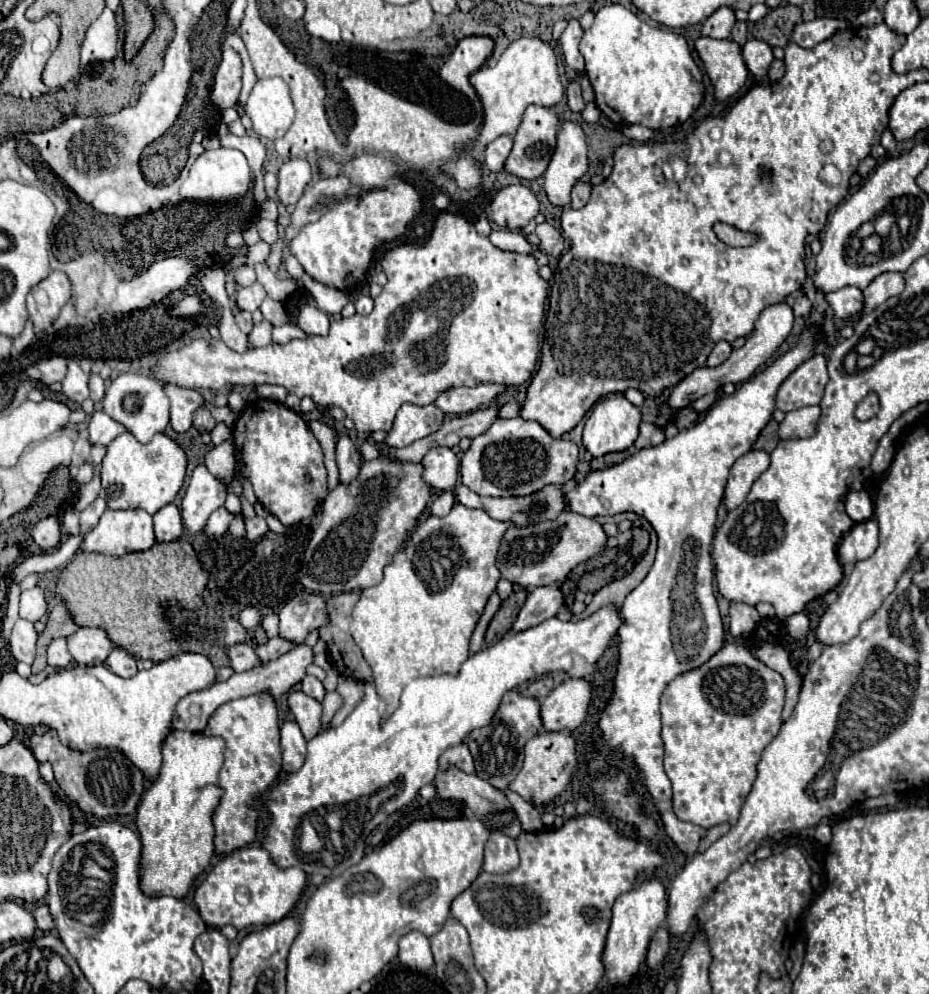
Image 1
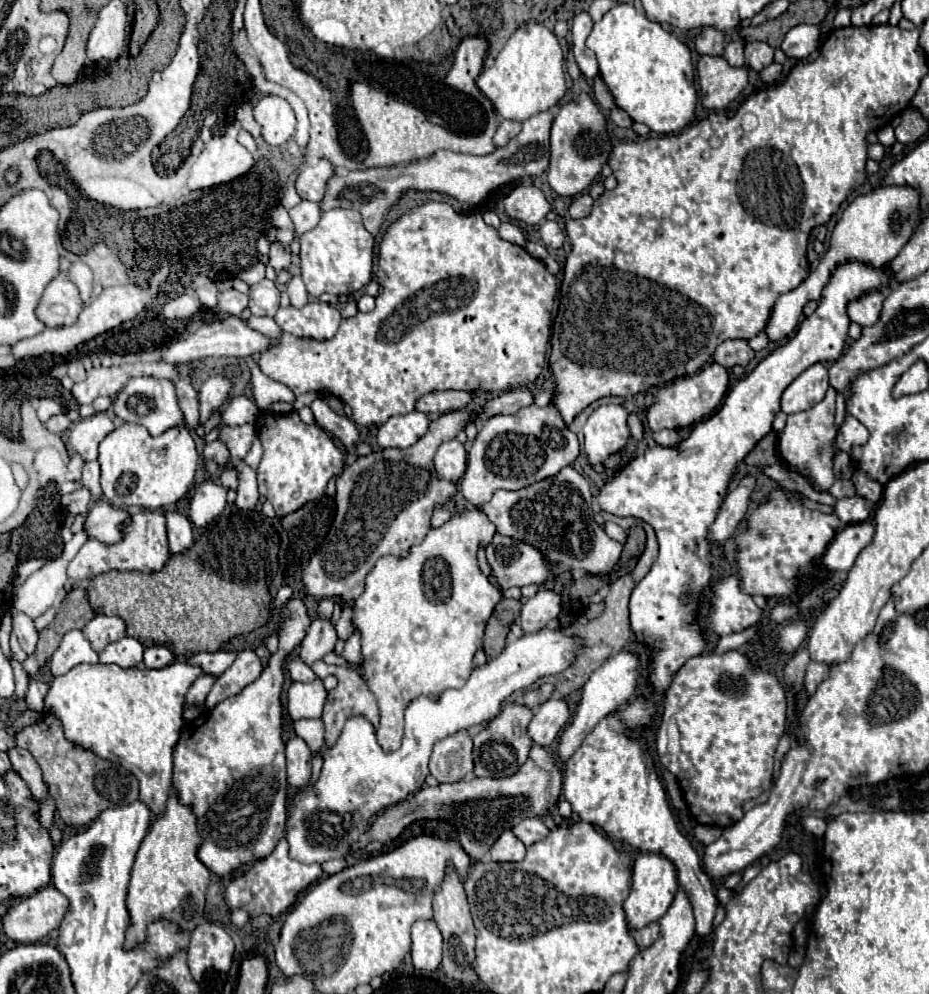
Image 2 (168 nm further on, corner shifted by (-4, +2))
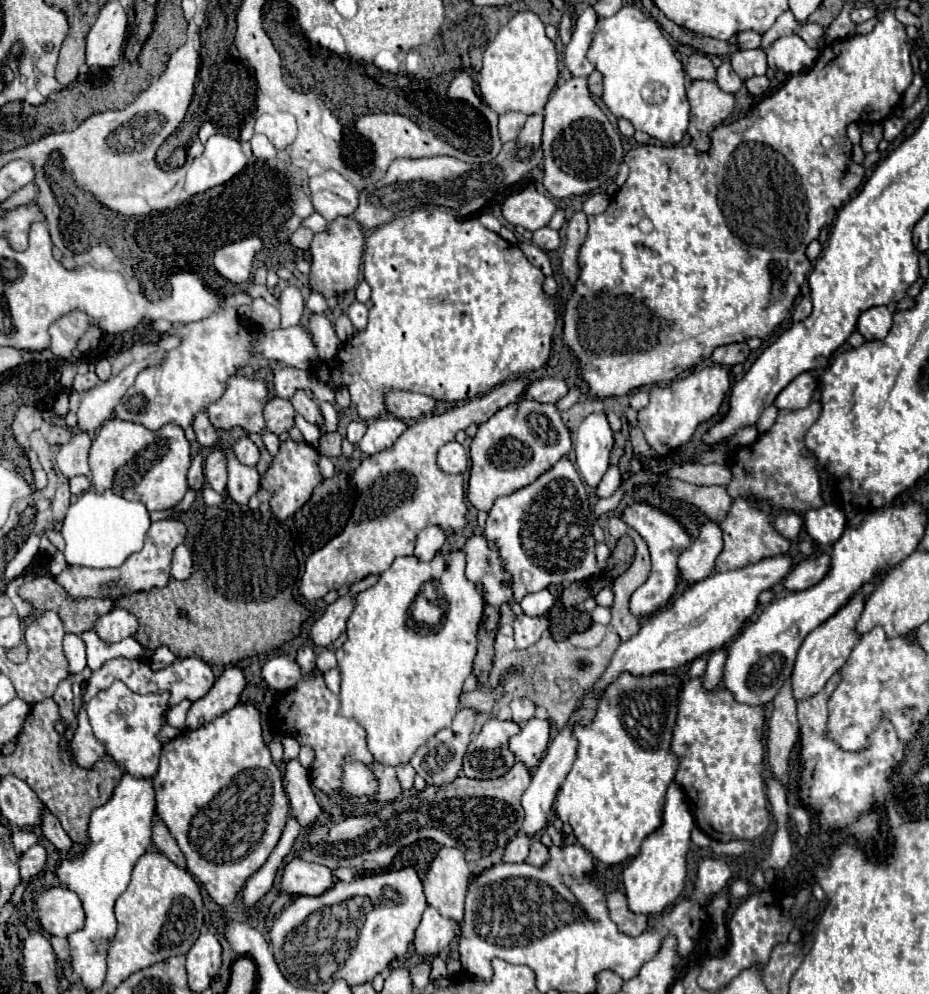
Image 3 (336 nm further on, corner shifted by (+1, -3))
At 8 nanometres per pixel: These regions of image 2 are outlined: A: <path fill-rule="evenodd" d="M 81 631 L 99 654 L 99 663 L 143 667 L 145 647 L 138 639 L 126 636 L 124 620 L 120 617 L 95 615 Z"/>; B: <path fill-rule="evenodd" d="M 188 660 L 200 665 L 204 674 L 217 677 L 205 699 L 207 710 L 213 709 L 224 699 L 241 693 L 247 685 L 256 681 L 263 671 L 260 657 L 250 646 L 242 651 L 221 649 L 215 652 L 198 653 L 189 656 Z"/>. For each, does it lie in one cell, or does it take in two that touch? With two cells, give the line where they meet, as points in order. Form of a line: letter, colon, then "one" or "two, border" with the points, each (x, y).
A: two, border (125, 636), (111, 642), (99, 654)
B: two, border (240, 651), (231, 664), (217, 677)

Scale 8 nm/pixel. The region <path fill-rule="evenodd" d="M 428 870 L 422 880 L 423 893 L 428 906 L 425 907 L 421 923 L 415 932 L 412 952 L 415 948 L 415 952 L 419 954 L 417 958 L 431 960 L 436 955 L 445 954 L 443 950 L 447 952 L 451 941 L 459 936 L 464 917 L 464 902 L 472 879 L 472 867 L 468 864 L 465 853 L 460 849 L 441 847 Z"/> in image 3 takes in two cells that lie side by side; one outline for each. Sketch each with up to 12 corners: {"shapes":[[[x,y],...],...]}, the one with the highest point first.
{"shapes":[[[441,847],[422,880],[427,905],[462,922],[465,853]],[[428,905],[412,952],[430,960],[458,938],[460,921]]]}

